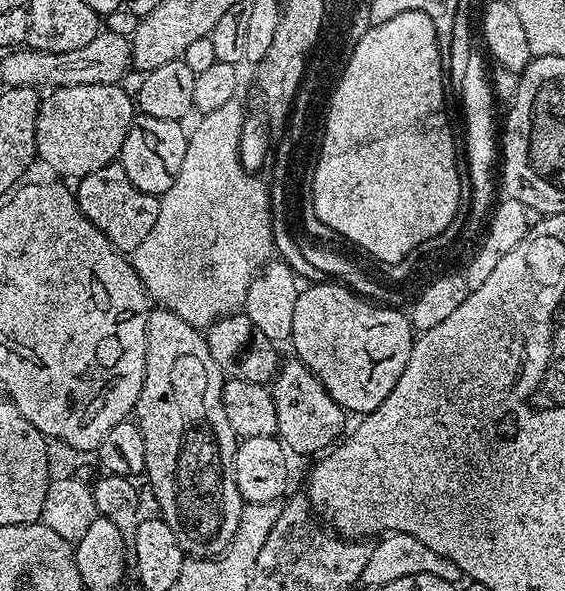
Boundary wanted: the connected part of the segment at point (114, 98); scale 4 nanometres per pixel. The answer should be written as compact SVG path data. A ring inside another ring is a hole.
M68 85L56 87L50 95L38 104L36 117L36 149L37 158L42 159L55 171L55 176L65 177L70 181L83 179L88 173L96 173L96 169L104 169L104 165L115 162L121 156L124 137L128 137L128 129L136 114L136 103L125 91L125 86L112 85Z

